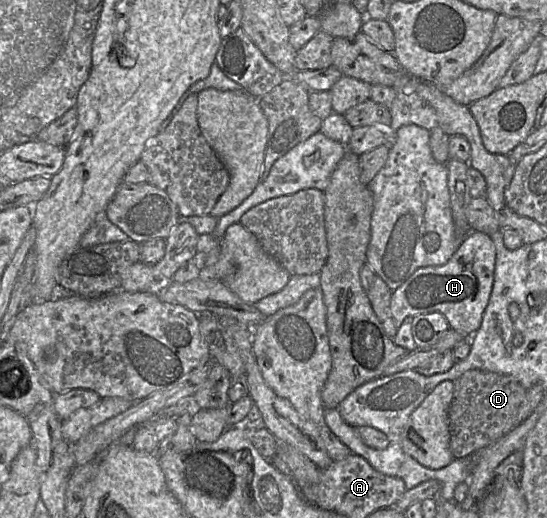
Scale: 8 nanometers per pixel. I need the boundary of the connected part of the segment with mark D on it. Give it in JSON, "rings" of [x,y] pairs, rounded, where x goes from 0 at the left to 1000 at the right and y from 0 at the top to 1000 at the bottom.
{"rings":[[[863,712],[828,736],[830,757],[821,788],[823,867],[832,886],[859,886],[898,861],[952,819],[947,795],[963,751],[940,728]]]}

